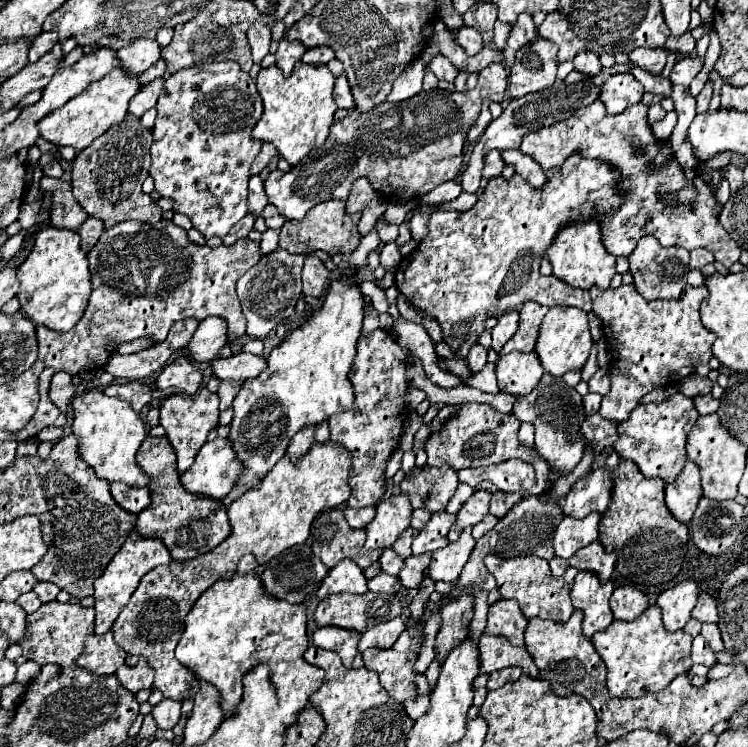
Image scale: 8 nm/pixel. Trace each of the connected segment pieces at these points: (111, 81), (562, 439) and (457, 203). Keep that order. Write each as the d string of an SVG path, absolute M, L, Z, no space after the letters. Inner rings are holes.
M115 67L103 79L93 81L83 93L79 93L79 97L71 99L61 109L55 109L55 113L45 115L37 123L39 135L57 147L71 145L77 151L81 151L81 149L89 147L97 137L101 137L111 125L117 125L123 121L123 117L127 115L127 105L139 89L141 89L141 85L139 85L137 77L127 77L127 73L123 73L123 69Z
M545 373L539 385L525 397L519 397L511 411L519 421L529 421L535 425L535 447L541 451L543 459L561 475L567 475L583 457L585 445L579 435L579 425L585 419L581 395L575 387L569 387L563 377L553 377Z
M461 193L455 201L449 201L449 203L443 203L441 207L437 207L437 209L441 209L441 211L469 211L473 205L475 205L475 201L477 201L477 195L475 193Z

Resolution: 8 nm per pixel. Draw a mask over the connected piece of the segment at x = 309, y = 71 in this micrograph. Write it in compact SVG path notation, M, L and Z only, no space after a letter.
M299 61L291 77L283 77L277 65L261 69L257 77L257 89L265 111L251 135L257 141L273 143L289 165L299 163L311 149L321 147L329 135L329 127L333 125L333 115L337 111L333 87L335 77L327 65L305 65Z

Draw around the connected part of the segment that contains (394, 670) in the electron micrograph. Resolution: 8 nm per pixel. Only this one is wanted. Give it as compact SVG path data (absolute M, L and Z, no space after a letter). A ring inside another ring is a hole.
M367 649L363 653L363 661L367 669L379 675L383 689L399 703L409 697L431 693L425 675L415 675L411 669L417 661L417 655L413 651L397 653L393 649Z

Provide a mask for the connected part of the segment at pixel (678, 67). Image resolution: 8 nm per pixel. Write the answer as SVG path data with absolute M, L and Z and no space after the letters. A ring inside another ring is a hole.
M683 57L679 63L675 63L671 71L671 83L685 85L689 89L693 77L703 69L703 63L705 63L703 57Z

